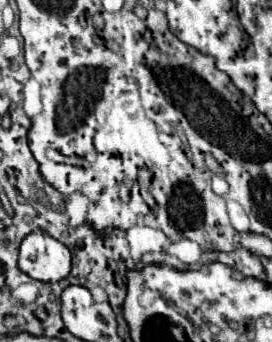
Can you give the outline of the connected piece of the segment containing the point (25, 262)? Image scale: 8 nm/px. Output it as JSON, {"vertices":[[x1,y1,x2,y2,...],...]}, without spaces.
{"vertices":[[43,230,23,238,19,248,19,268,35,280,57,282,71,270,69,248]]}

